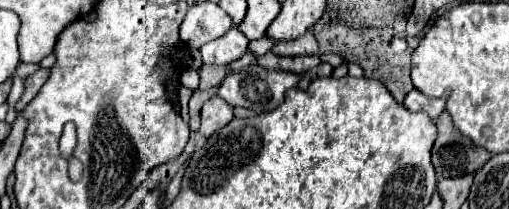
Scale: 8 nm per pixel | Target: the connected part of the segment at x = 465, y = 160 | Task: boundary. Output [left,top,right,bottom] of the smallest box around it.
[432,111,492,177]

